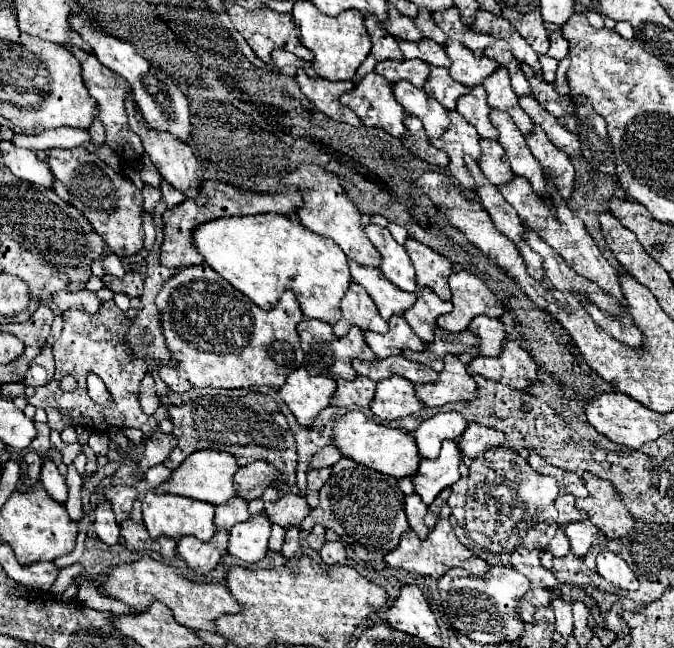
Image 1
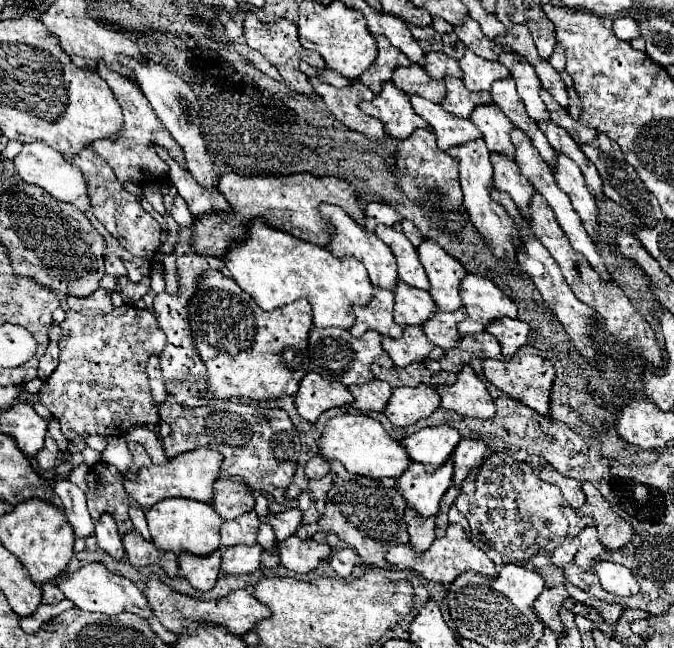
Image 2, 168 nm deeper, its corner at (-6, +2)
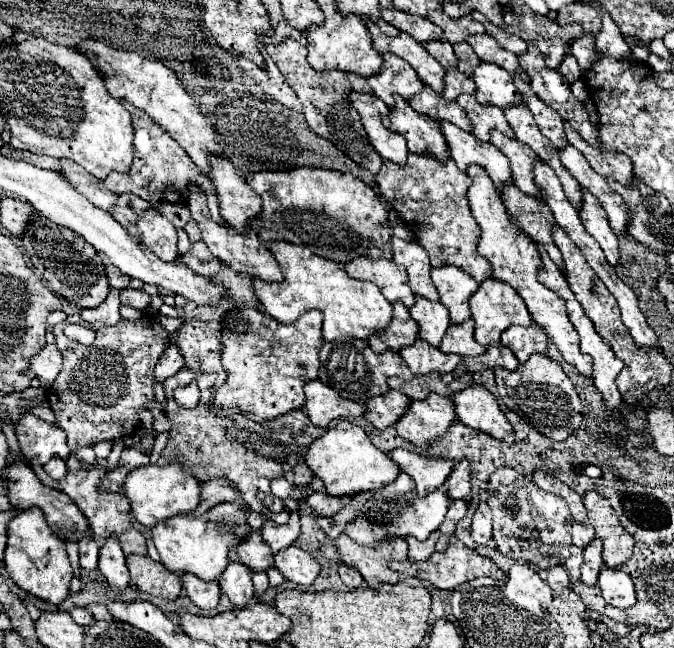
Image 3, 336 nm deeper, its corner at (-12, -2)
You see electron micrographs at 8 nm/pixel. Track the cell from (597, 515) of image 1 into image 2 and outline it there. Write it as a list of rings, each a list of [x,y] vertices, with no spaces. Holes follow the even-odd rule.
[[[582,482],[582,492],[586,496],[586,504],[580,506],[576,512],[578,516],[590,516],[598,530],[598,540],[608,550],[620,550],[632,538],[632,526],[618,518],[610,508],[608,500],[588,482]]]

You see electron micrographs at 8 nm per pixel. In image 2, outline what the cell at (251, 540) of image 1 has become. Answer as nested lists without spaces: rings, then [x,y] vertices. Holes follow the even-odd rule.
[[[236,546],[222,550],[222,572],[228,576],[242,576],[258,570],[262,548],[256,546]]]

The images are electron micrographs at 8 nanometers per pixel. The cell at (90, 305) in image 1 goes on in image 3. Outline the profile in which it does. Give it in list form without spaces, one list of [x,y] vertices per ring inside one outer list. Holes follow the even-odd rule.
[[[110,288],[108,298],[106,298],[106,300],[104,300],[100,306],[90,308],[90,310],[88,310],[88,308],[84,308],[84,310],[80,312],[80,316],[82,316],[82,320],[90,322],[94,328],[112,326],[112,324],[116,324],[116,322],[120,320],[120,312],[118,312],[118,308],[120,308],[118,290]]]

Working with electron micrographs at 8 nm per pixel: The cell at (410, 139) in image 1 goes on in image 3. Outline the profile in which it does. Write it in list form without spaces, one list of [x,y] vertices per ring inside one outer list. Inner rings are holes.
[[[410,152],[404,166],[384,160],[380,172],[376,174],[376,182],[380,192],[388,198],[390,206],[406,222],[414,240],[428,252],[432,266],[458,266],[468,272],[478,284],[492,274],[488,260],[476,252],[480,232],[466,198],[470,176],[464,170],[456,168],[452,164],[452,158],[442,162],[432,154]]]

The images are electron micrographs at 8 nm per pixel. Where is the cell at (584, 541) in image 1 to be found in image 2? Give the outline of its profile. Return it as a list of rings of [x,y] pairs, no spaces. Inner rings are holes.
[[[586,526],[580,534],[578,534],[578,540],[580,540],[580,548],[578,548],[578,554],[574,558],[574,562],[582,568],[582,570],[590,570],[592,568],[592,562],[602,556],[606,552],[606,548],[598,542],[598,536],[596,536],[596,528],[594,526]]]

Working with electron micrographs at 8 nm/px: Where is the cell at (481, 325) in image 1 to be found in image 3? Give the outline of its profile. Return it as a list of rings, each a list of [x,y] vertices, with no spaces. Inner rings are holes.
[[[534,324],[528,328],[512,326],[500,336],[500,344],[508,346],[514,352],[514,356],[518,358],[518,362],[524,364],[530,354],[536,354],[536,352],[544,354],[546,352],[548,336]]]

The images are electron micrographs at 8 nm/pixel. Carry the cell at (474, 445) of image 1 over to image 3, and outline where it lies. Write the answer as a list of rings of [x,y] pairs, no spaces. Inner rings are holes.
[[[460,460],[460,464],[454,466],[454,472],[446,480],[446,490],[452,500],[456,500],[456,498],[468,500],[470,498],[472,486],[470,486],[470,462],[468,460]]]

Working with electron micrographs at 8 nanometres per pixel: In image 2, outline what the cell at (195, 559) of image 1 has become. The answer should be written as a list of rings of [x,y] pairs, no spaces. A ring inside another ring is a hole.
[[[214,552],[210,556],[186,556],[180,554],[178,556],[178,564],[180,564],[180,576],[186,578],[190,582],[190,586],[198,592],[208,592],[214,588],[218,572],[220,572],[220,554],[222,552]]]

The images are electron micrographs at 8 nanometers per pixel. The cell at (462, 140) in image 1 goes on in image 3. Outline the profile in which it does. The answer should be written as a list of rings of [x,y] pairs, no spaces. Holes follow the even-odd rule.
[[[474,164],[468,166],[466,172],[472,178],[472,186],[468,190],[472,216],[476,218],[478,226],[480,226],[478,252],[492,264],[492,276],[496,280],[510,284],[522,296],[522,300],[528,306],[528,312],[532,314],[532,320],[536,324],[540,324],[542,328],[546,328],[548,336],[554,340],[554,344],[562,352],[564,360],[574,364],[580,374],[592,376],[592,358],[584,356],[578,348],[576,328],[568,320],[564,300],[560,300],[560,296],[556,296],[556,292],[552,292],[550,288],[540,284],[536,278],[536,272],[542,264],[536,246],[528,240],[528,236],[524,236],[524,232],[520,232],[518,224],[512,222],[512,216],[508,216],[508,210],[504,208],[500,192],[496,192],[496,184],[492,184],[492,180],[488,180],[488,172],[484,172],[484,168],[474,166]]]

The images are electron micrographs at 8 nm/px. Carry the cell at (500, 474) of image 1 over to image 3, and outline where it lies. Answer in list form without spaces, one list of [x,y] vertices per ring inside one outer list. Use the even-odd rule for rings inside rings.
[[[498,468],[488,480],[488,506],[494,520],[494,540],[504,556],[524,560],[540,570],[562,564],[570,556],[572,538],[566,530],[570,512],[562,496],[544,492],[514,468]]]

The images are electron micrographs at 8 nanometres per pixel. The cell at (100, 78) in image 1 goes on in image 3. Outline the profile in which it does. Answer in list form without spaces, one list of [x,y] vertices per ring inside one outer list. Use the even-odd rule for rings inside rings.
[[[124,104],[124,106],[132,114],[132,124],[134,124],[134,160],[128,172],[110,172],[108,178],[104,180],[104,186],[116,194],[130,192],[148,202],[186,202],[188,184],[198,184],[200,190],[208,196],[208,210],[212,218],[224,224],[224,218],[218,212],[218,198],[210,178],[204,176],[200,168],[196,168],[196,164],[192,164],[190,156],[168,134],[164,134],[164,130],[158,124],[154,124],[146,112],[134,108],[132,104]]]

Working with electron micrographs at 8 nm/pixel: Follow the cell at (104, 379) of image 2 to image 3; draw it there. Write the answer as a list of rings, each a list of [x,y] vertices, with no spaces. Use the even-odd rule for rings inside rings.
[[[78,314],[68,316],[54,326],[56,346],[64,356],[62,372],[48,388],[48,404],[56,414],[56,424],[68,434],[72,454],[82,446],[94,446],[102,440],[118,440],[140,428],[140,408],[152,410],[154,400],[154,366],[170,346],[168,330],[156,320],[120,320],[108,330],[98,330],[90,346],[70,340],[64,334],[66,324],[86,324]]]

